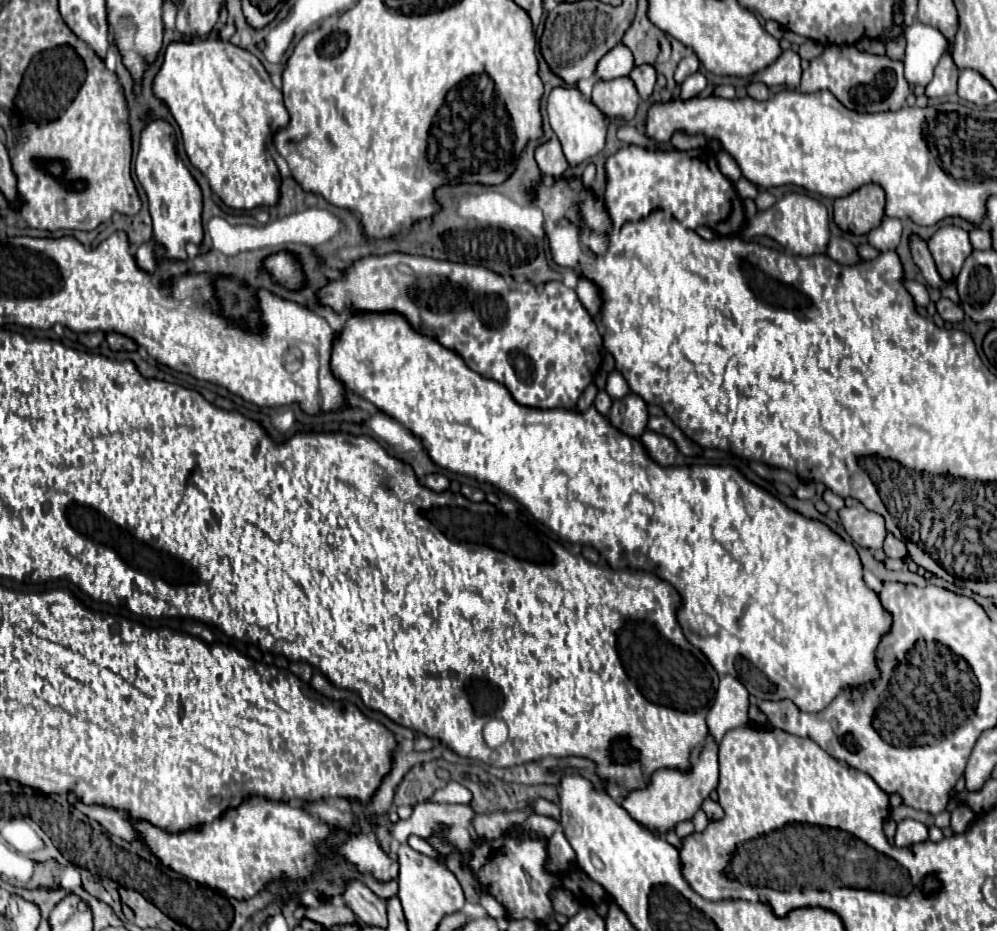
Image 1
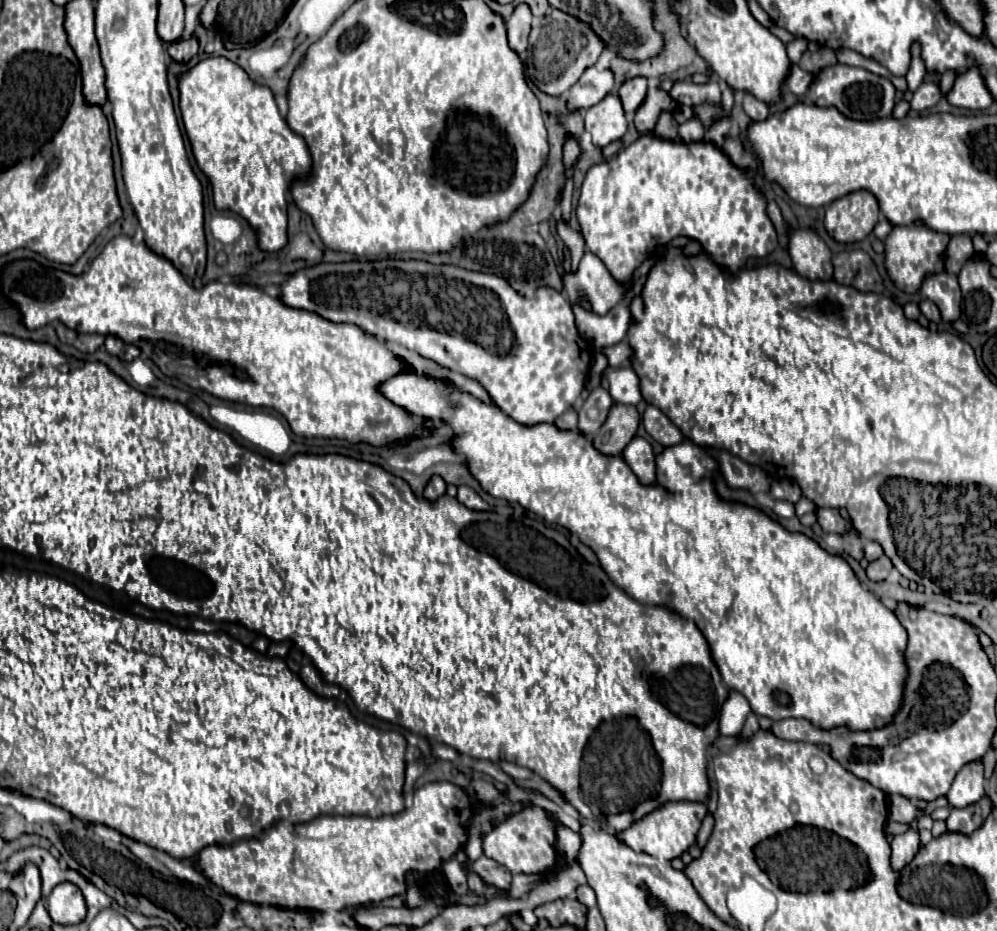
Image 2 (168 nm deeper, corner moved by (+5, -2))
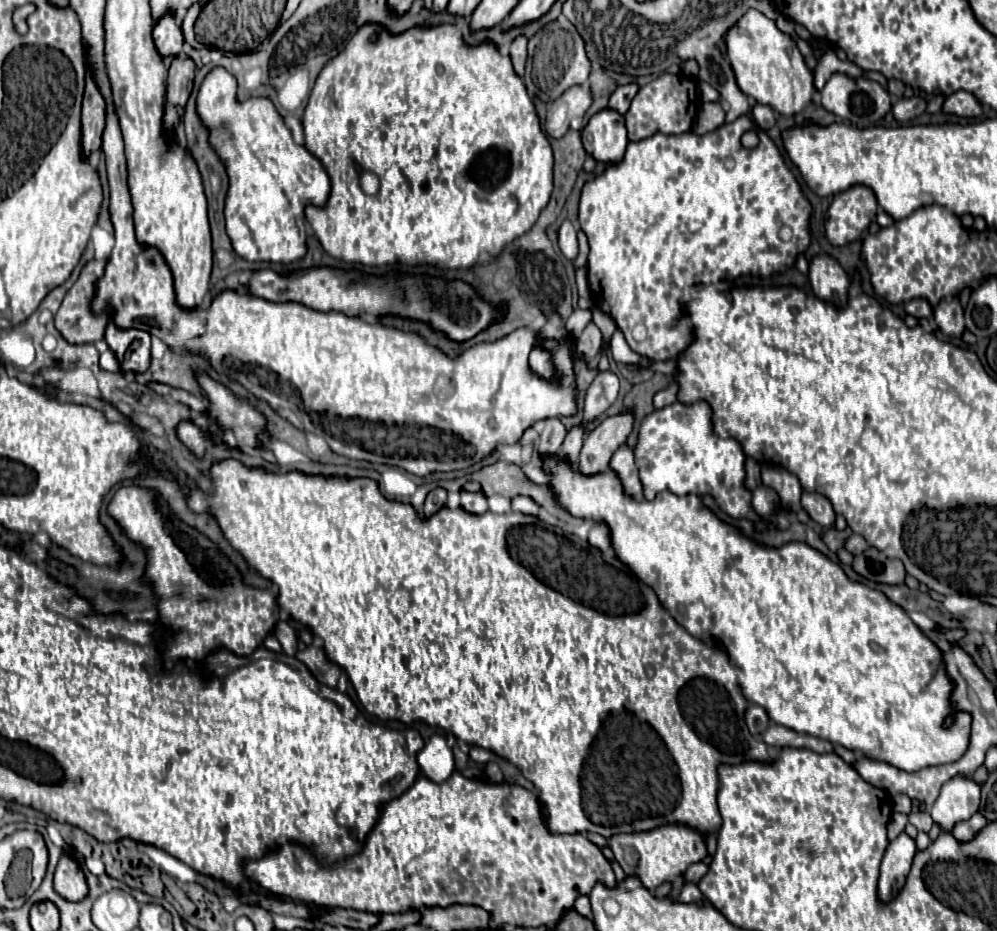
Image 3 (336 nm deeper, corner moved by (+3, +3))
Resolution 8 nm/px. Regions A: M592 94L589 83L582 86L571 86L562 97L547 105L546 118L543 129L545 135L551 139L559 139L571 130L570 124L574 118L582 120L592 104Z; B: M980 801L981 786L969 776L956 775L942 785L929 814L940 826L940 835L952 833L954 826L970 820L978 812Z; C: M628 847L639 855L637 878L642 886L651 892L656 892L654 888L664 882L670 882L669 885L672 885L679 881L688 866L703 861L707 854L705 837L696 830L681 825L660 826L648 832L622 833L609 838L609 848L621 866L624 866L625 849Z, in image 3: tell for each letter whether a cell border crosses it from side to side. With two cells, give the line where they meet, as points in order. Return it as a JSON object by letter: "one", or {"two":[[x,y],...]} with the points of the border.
{"A":"one","B":"one","C":"one"}

